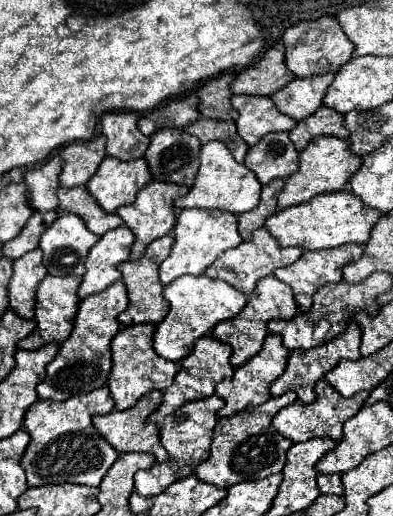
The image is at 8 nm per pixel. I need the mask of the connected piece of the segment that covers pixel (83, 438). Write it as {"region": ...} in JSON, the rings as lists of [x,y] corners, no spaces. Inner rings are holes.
{"region":[[[99,387],[85,395],[75,395],[63,403],[37,401],[29,407],[25,415],[23,429],[31,435],[21,465],[27,473],[27,483],[31,487],[47,483],[81,483],[81,485],[99,485],[103,475],[119,457],[119,451],[113,449],[93,427],[93,415],[105,415],[113,411],[115,403],[107,387]]]}

